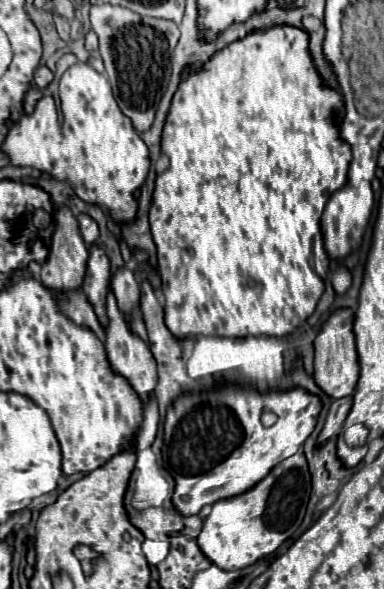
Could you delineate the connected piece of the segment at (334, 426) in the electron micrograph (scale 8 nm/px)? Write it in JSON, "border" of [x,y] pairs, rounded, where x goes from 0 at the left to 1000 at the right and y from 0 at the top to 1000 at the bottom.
{"border":[[[896,672],[896,676],[865,683],[849,720],[844,720],[844,730],[833,733],[828,750],[849,750],[849,744],[859,744],[859,740],[870,740],[891,730],[891,720],[896,720],[911,693],[917,693],[917,672]]]}

